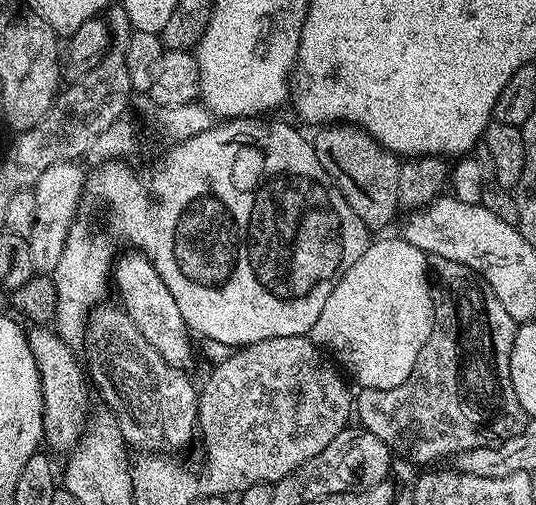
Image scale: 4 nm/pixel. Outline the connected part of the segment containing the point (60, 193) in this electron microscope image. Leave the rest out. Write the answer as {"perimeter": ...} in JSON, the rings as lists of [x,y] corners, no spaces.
{"perimeter":[[[66,160],[57,162],[37,178],[34,186],[37,198],[37,218],[33,222],[33,230],[27,235],[29,254],[33,258],[36,273],[54,273],[57,262],[61,262],[61,253],[65,250],[65,240],[69,238],[69,230],[78,217],[83,203],[83,186],[85,171],[82,163]]]}

